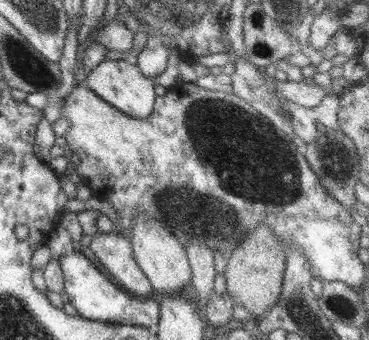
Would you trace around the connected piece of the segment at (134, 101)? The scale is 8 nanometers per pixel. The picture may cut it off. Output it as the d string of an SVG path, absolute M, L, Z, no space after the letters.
M174 47L168 56L166 69L154 81L142 76L134 65L127 64L125 61L103 60L103 62L100 62L88 72L83 81L83 86L87 87L95 96L98 96L106 104L110 104L111 108L118 110L121 114L135 120L145 120L150 115L156 98L154 87L158 84L158 86L168 89L175 85L177 80L175 77L179 74L176 69L177 58L181 59L181 62L186 61L181 56L181 52L178 52Z

